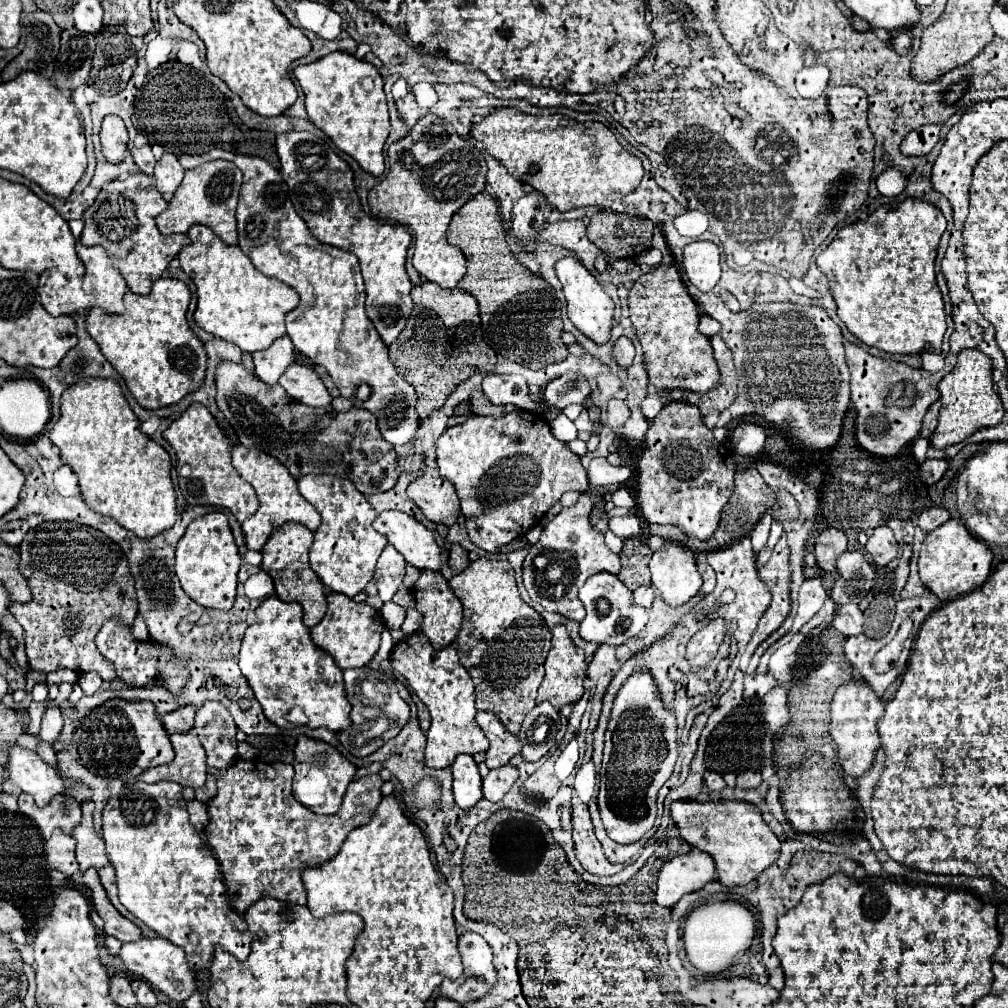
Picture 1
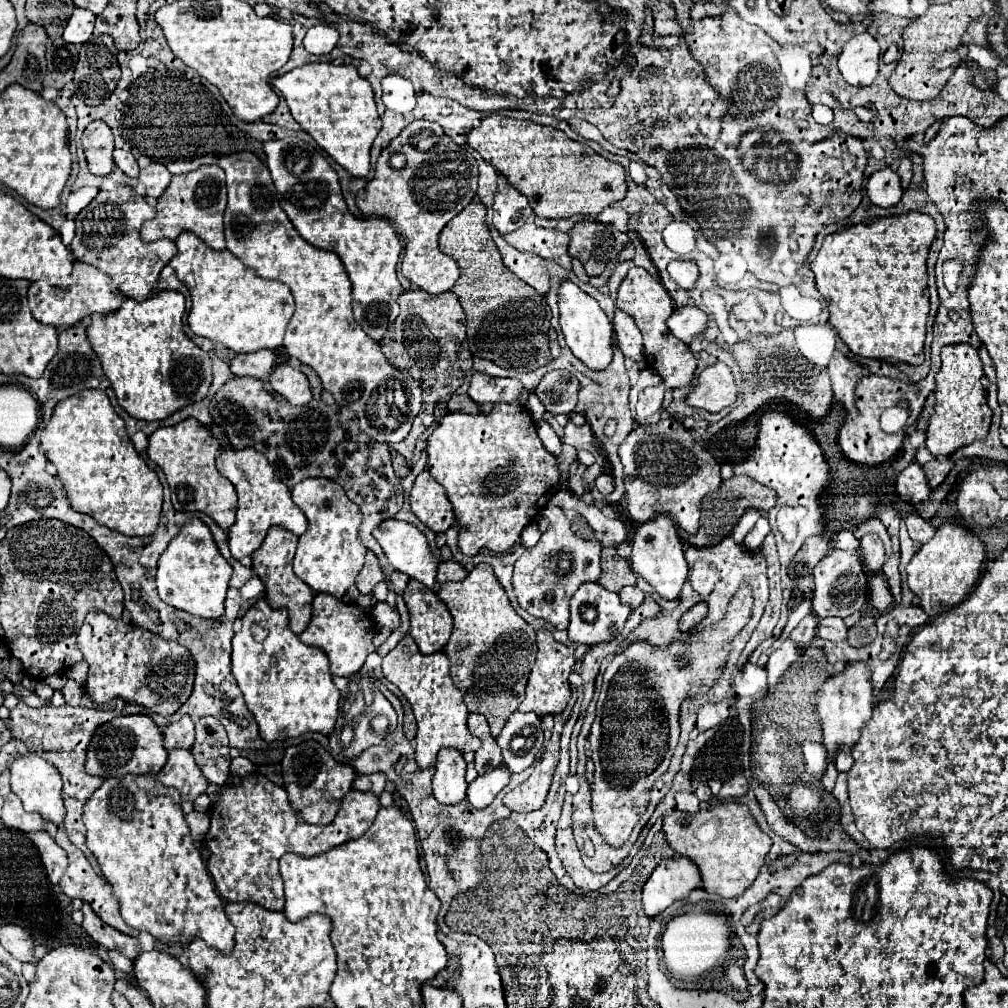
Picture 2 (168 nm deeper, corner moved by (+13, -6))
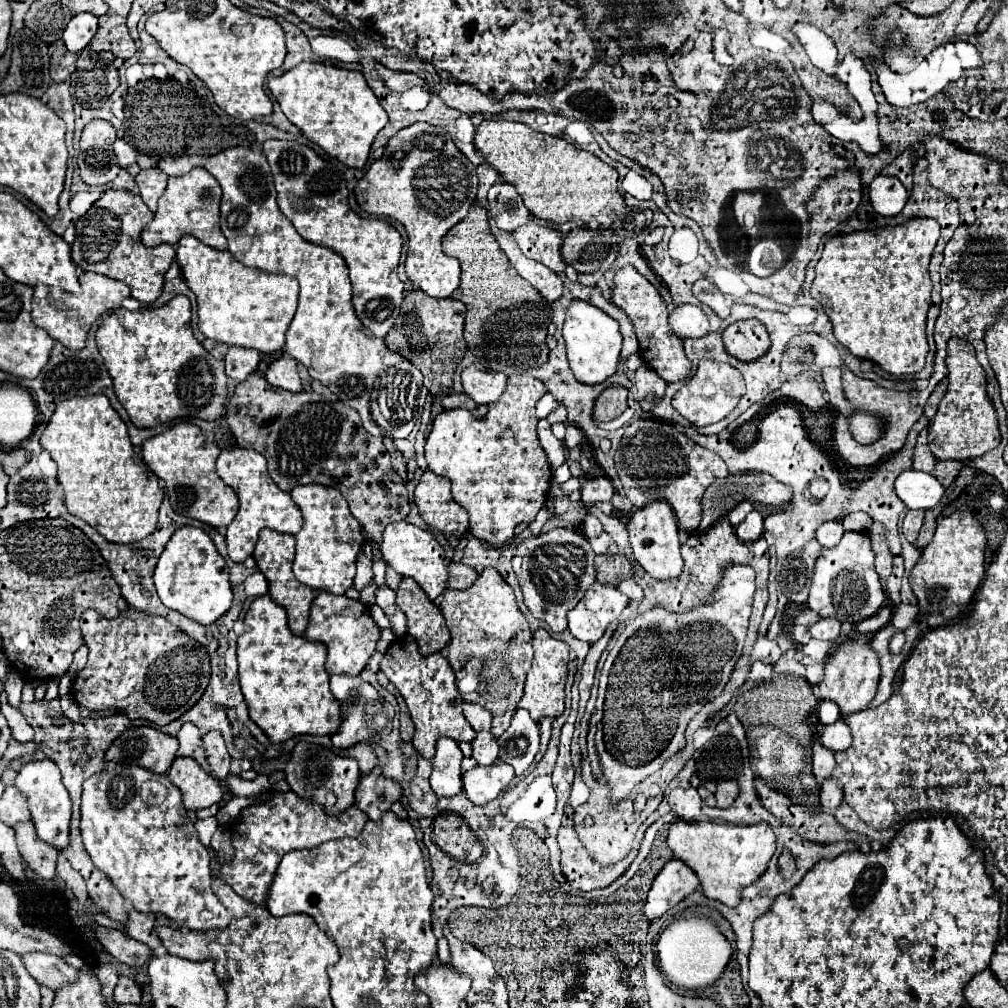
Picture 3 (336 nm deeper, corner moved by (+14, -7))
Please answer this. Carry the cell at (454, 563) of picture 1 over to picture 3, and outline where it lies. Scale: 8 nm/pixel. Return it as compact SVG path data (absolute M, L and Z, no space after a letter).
M450 563L448 569L450 569L448 581L446 581L448 589L468 589L478 577L478 573L464 563Z

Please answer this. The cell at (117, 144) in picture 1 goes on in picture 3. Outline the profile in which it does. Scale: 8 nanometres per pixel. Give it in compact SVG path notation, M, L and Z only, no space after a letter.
M96 119L84 127L78 155L80 177L84 183L106 185L118 175L120 167L112 151L114 141L116 129L108 121Z

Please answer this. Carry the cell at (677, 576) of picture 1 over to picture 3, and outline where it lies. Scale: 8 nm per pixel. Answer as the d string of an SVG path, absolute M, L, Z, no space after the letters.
M654 501L642 509L638 509L630 523L628 523L628 533L630 533L630 545L636 561L642 565L646 573L650 573L658 581L668 581L676 579L682 573L684 561L680 555L680 537L678 537L678 523L672 507L666 501Z

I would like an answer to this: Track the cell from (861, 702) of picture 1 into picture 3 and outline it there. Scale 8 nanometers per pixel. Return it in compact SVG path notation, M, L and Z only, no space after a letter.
M858 635L846 643L840 643L836 653L824 667L824 679L818 685L818 695L820 699L828 699L836 703L840 707L842 719L848 717L850 713L866 709L876 695L876 685L880 679L880 665L868 641L870 641L870 635Z

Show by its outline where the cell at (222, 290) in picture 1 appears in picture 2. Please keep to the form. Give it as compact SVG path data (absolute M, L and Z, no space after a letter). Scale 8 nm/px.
M183 232L177 238L177 256L169 262L175 268L175 274L179 280L189 288L191 292L191 312L189 312L189 328L197 336L205 336L213 342L219 342L235 352L255 352L261 348L279 348L283 342L285 328L295 312L295 302L291 290L277 280L263 280L261 276L255 274L255 270L247 268L239 258L235 258L229 250L213 250L209 248L199 236L193 232Z

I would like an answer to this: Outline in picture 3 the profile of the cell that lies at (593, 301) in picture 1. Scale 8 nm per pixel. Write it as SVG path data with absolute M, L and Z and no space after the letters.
M574 299L566 309L566 321L564 321L562 333L566 341L570 367L582 383L588 383L588 385L602 383L616 371L620 347L622 347L622 335L620 335L620 325L604 311L600 311L588 301Z

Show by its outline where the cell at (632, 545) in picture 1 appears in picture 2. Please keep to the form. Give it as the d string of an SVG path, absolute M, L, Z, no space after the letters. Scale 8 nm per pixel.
M603 548L601 552L601 578L599 584L605 590L619 592L623 586L635 586L635 574L625 558L621 558L615 548Z

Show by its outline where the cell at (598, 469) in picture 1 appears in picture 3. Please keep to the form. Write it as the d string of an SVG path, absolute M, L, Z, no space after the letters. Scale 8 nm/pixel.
M608 477L588 479L582 487L582 503L584 505L594 505L598 501L610 501L612 495L614 495L614 487Z

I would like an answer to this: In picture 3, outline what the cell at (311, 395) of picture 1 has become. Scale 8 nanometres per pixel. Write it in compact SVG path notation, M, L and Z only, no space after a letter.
M280 357L280 359L276 359L268 367L268 371L266 371L266 381L272 387L286 389L286 391L292 391L292 393L300 393L302 391L302 383L300 383L296 365L298 363L292 357Z

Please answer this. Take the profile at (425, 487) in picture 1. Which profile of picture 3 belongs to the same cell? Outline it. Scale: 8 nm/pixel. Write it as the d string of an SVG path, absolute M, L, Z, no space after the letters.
M424 471L416 491L414 503L420 511L420 517L444 535L462 537L468 531L468 513L458 507L450 493L450 481Z

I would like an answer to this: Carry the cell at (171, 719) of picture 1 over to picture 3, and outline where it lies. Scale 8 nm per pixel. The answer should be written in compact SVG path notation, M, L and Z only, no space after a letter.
M184 723L180 733L176 735L180 747L178 747L178 755L186 755L186 757L194 757L206 771L206 759L204 759L204 751L202 751L202 733L198 731L196 725L192 723Z

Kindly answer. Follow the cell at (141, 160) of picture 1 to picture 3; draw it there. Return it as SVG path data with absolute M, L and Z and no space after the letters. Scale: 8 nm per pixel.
M116 139L114 141L114 153L116 153L116 157L118 157L118 165L122 167L122 169L126 169L132 177L136 177L138 175L138 171L140 171L140 167L138 167L138 163L136 163L136 151L134 151L134 147L130 147L126 141L122 141L122 139Z

